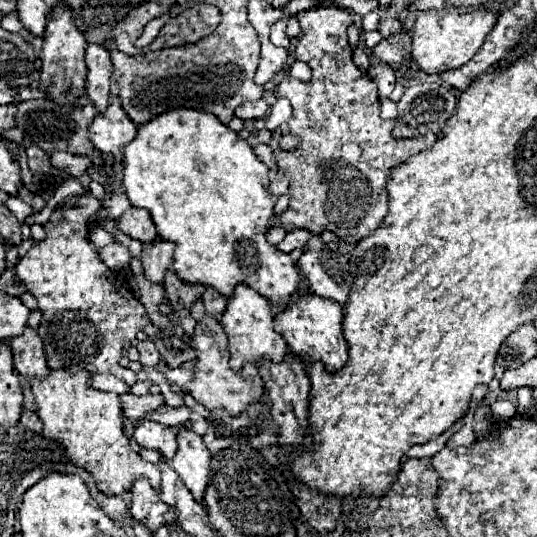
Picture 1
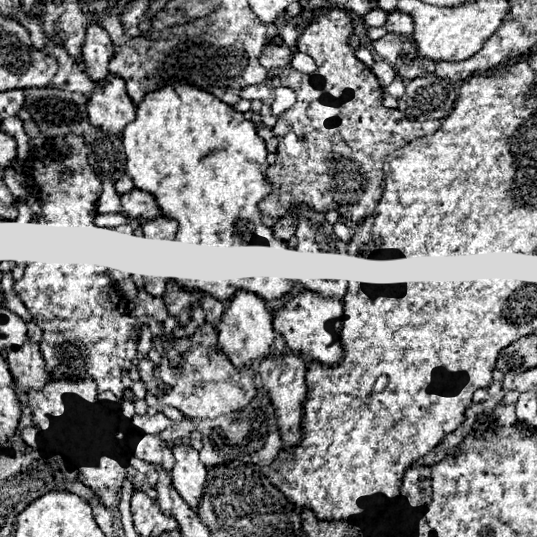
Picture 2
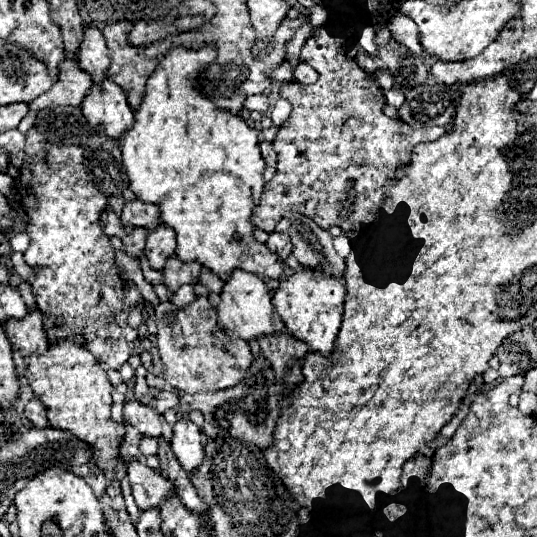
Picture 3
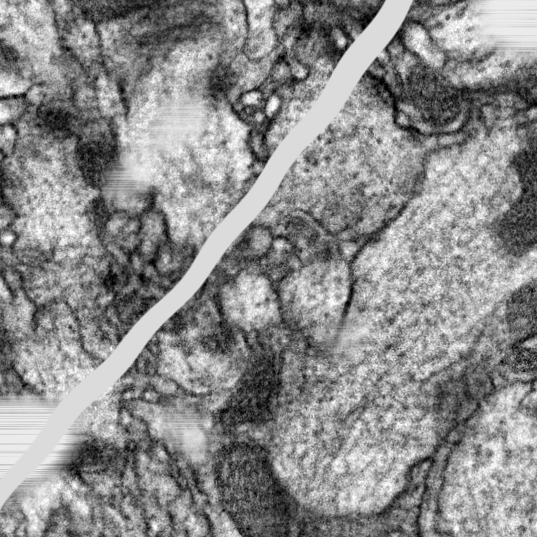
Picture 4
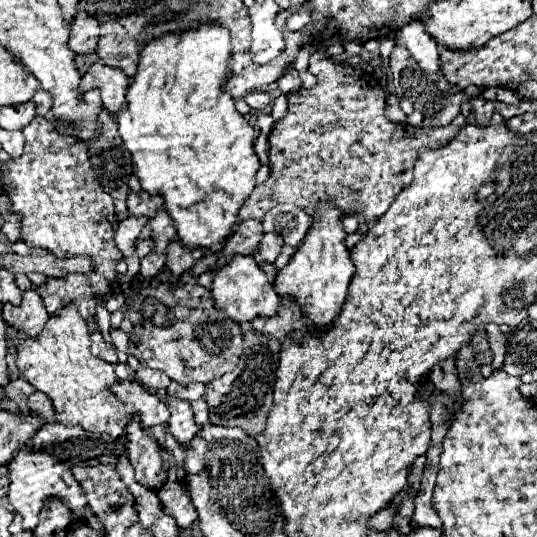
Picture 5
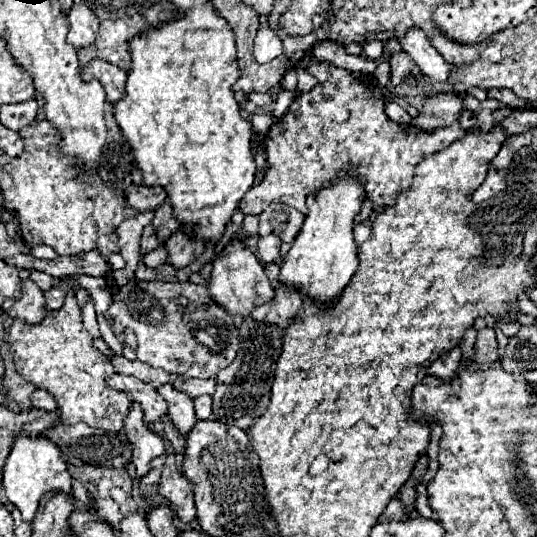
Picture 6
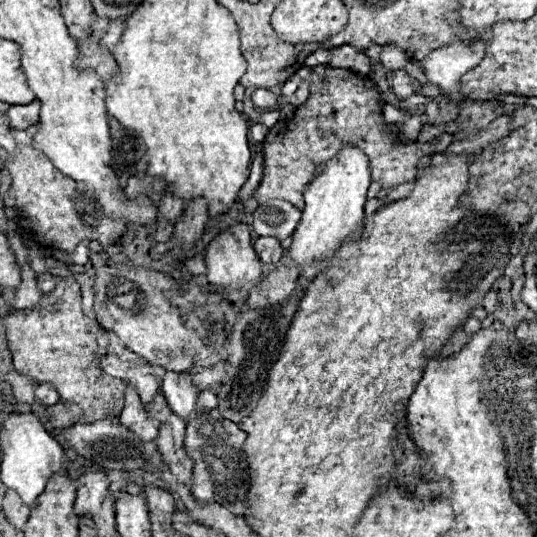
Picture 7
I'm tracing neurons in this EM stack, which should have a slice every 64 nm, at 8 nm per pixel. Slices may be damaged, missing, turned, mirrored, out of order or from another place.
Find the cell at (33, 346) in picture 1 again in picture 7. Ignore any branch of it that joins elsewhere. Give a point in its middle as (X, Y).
(25, 297)

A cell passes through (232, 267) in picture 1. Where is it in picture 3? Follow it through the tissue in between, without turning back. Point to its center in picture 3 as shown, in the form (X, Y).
(203, 167)

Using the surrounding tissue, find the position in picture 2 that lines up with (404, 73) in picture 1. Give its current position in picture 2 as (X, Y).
(404, 68)

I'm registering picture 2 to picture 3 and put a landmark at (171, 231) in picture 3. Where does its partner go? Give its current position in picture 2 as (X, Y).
(172, 215)

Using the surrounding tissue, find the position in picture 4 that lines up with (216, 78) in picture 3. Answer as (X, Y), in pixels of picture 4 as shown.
(214, 76)

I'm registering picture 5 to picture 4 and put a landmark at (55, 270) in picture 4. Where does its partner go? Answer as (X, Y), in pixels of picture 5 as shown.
(66, 278)

